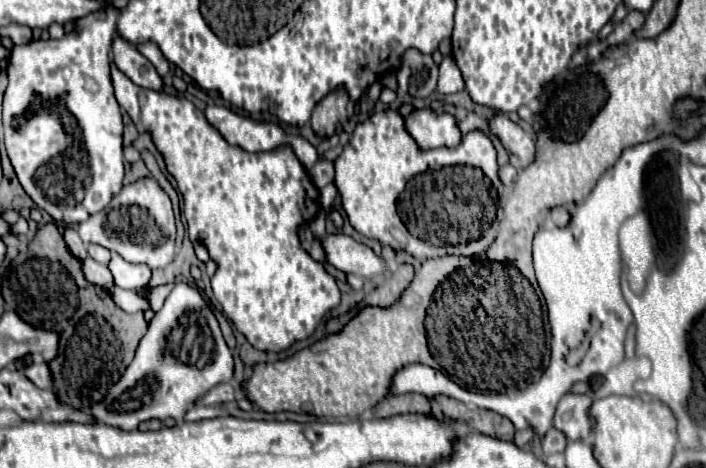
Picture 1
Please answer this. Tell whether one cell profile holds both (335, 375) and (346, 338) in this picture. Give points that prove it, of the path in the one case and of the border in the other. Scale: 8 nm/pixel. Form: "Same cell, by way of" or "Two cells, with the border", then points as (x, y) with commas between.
Same cell, by way of (343, 360)

